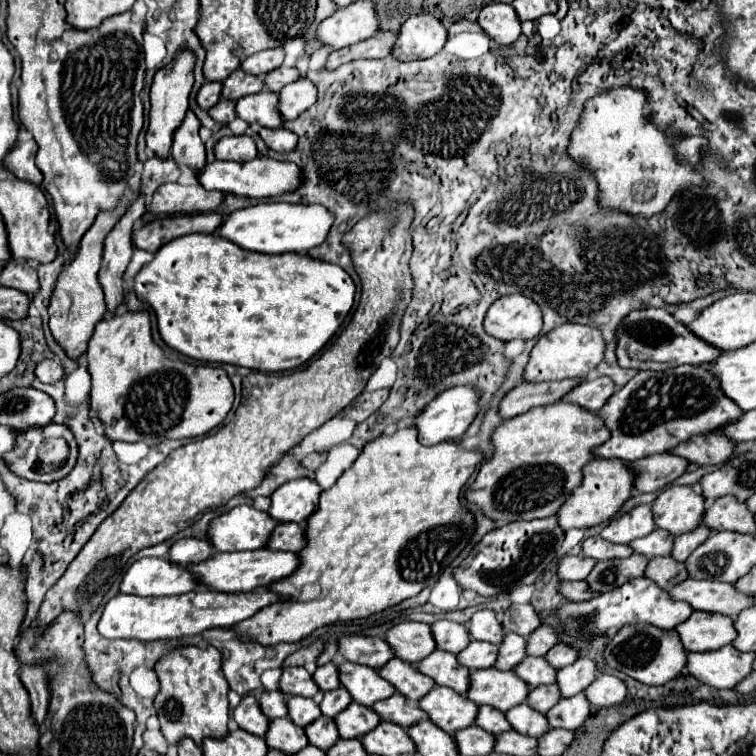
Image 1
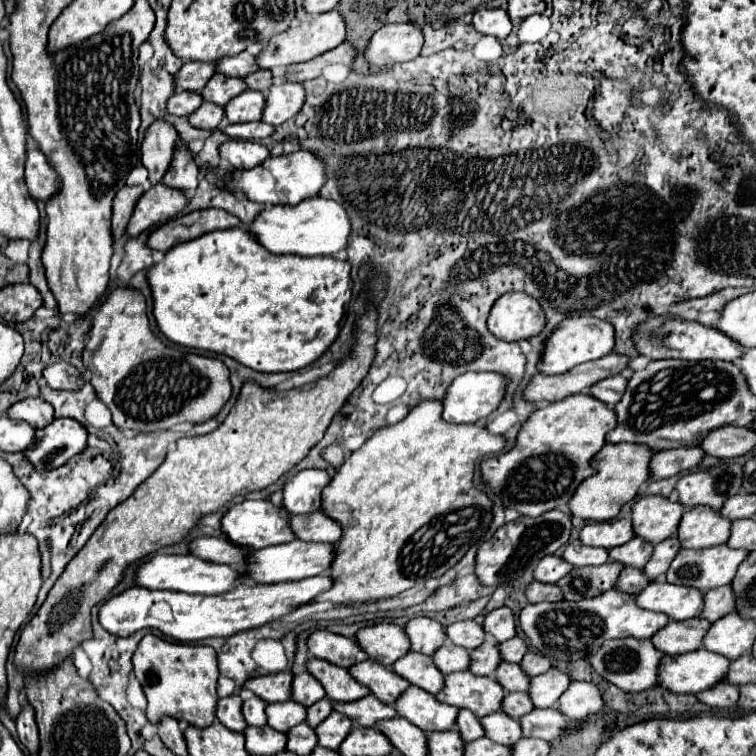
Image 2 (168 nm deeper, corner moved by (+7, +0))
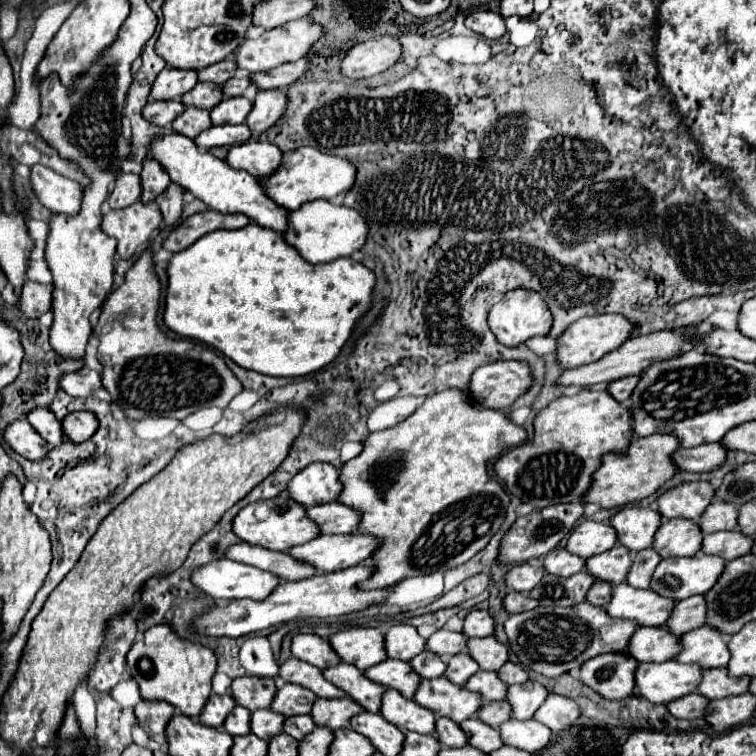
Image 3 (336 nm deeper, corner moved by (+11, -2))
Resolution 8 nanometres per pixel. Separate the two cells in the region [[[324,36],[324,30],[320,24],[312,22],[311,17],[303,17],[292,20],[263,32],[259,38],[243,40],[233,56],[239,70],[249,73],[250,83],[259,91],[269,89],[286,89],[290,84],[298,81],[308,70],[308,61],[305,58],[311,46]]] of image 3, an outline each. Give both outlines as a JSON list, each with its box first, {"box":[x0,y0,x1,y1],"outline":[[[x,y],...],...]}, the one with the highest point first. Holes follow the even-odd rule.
[{"box":[233,17,324,73],"outline":[[[303,17],[298,20],[292,20],[279,26],[263,32],[259,38],[249,38],[243,40],[238,45],[238,49],[233,56],[234,63],[237,63],[239,70],[248,71],[248,73],[265,72],[270,68],[280,66],[286,62],[294,62],[305,57],[310,51],[311,46],[324,36],[324,30],[320,24],[312,22],[311,17]]]},{"box":[249,57,308,91],"outline":[[[303,57],[294,62],[286,62],[265,72],[249,73],[250,83],[259,91],[269,89],[286,89],[298,81],[308,70],[307,58]]]}]

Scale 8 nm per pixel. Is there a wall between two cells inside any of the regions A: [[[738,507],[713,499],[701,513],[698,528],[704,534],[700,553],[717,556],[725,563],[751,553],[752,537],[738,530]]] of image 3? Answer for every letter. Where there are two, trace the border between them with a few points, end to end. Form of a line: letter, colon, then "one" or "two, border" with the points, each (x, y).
A: two, border (737, 529), (719, 530), (704, 535)

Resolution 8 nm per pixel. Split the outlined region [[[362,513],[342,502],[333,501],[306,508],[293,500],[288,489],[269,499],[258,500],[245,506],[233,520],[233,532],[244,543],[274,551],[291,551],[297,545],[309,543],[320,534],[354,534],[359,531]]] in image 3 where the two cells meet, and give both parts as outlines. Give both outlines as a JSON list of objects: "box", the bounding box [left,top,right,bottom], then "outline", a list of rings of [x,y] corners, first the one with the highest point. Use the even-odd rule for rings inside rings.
[{"box":[233,489,321,551],"outline":[[[288,489],[285,494],[278,494],[269,499],[258,500],[245,506],[233,520],[233,532],[244,543],[261,546],[274,551],[291,551],[297,545],[309,543],[309,540],[320,536],[321,530],[309,518],[306,505],[293,500]]]},{"box":[307,501,362,534],"outline":[[[338,501],[311,506],[307,513],[323,534],[354,534],[362,519],[361,511]]]}]

